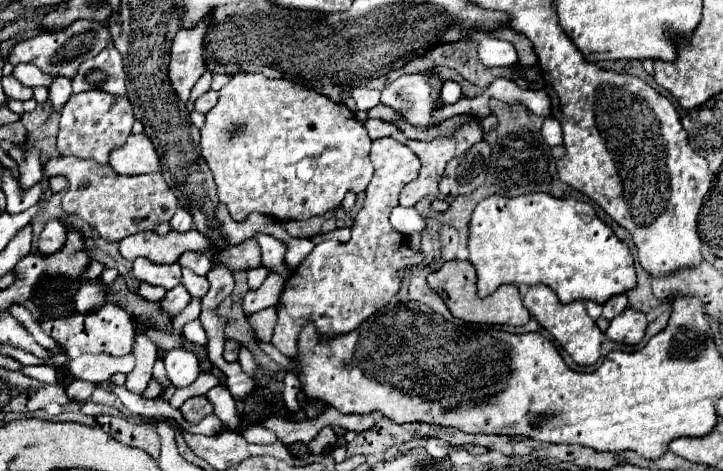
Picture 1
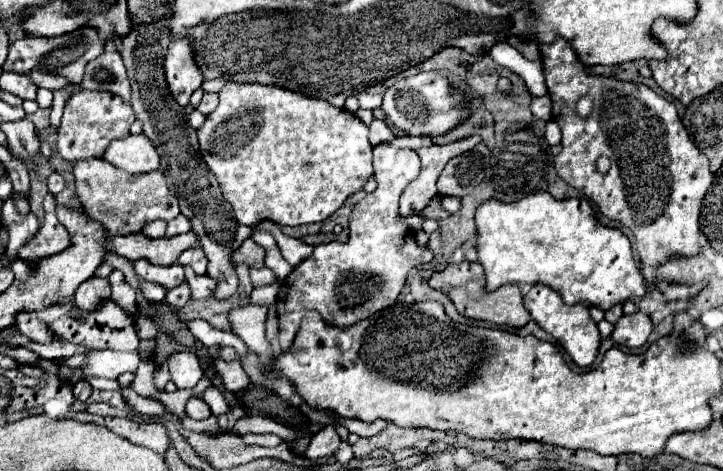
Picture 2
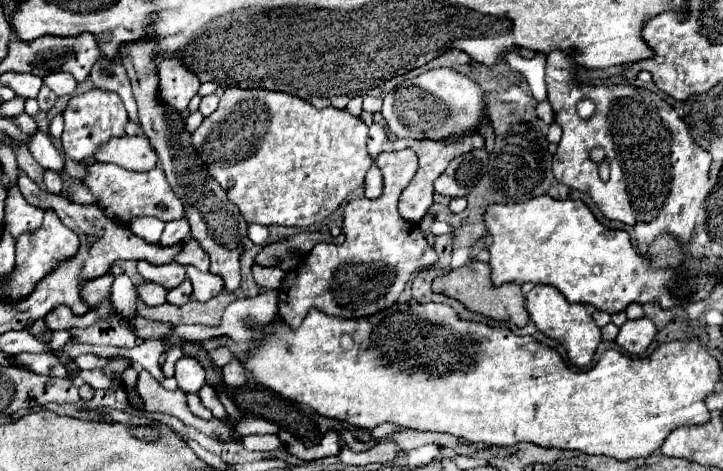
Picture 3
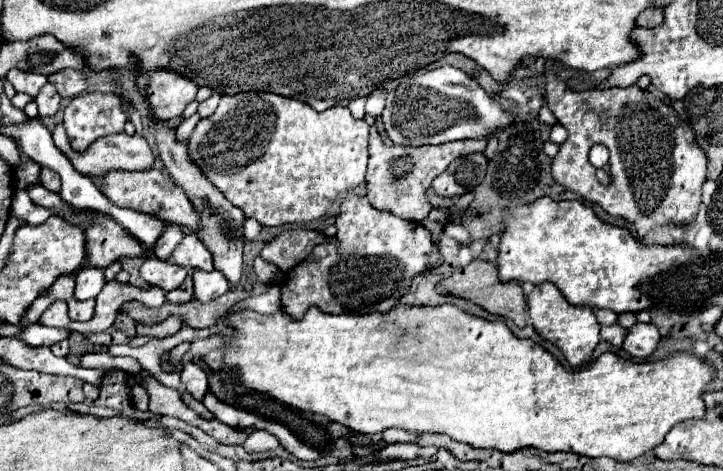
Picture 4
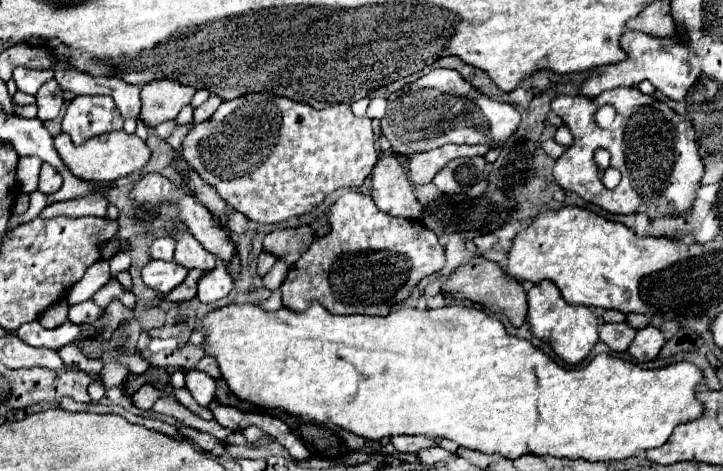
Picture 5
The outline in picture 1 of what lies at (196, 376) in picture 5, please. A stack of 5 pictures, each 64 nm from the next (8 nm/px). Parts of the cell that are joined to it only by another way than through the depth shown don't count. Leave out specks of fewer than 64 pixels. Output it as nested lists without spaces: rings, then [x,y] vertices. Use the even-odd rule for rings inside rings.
[[[184,348],[170,350],[164,358],[164,364],[166,364],[166,376],[176,388],[190,386],[200,374],[198,358]]]

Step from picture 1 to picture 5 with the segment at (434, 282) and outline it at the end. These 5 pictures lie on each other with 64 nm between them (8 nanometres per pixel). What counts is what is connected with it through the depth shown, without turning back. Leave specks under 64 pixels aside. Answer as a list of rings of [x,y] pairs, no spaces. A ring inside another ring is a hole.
[[[474,256],[466,266],[458,268],[452,276],[448,276],[442,286],[442,292],[452,294],[462,300],[470,300],[474,304],[480,304],[480,306],[492,310],[492,312],[500,312],[508,320],[512,320],[514,326],[522,326],[526,320],[528,304],[526,304],[526,292],[524,292],[522,284],[516,278],[510,278],[496,262],[492,262],[484,256]],[[510,304],[512,304],[512,314],[510,314]]]

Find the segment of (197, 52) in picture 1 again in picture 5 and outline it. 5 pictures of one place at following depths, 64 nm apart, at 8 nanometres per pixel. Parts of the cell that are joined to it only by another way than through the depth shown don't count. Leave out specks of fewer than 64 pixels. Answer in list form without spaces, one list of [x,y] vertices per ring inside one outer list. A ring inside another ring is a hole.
[[[154,80],[146,86],[140,86],[144,92],[144,104],[138,114],[146,126],[154,128],[166,120],[174,120],[178,112],[190,104],[194,96],[194,88],[170,82],[170,80]]]

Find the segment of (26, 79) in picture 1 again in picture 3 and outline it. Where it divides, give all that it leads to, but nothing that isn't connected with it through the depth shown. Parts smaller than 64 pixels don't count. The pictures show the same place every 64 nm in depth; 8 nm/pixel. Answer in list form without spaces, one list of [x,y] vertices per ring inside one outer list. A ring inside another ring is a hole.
[[[70,72],[48,74],[48,76],[44,76],[44,84],[46,84],[48,88],[52,88],[58,96],[70,96],[70,94],[76,90],[76,86],[78,86],[76,78],[74,78]]]

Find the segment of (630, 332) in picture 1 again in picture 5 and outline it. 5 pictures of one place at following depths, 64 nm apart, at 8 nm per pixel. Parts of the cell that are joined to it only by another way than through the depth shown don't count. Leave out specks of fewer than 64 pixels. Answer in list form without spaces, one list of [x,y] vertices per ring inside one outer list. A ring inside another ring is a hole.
[[[646,326],[646,328],[638,330],[638,334],[636,334],[634,342],[630,344],[628,352],[634,358],[638,358],[640,362],[650,362],[660,354],[664,344],[666,344],[666,340],[664,340],[662,332],[654,326]]]

